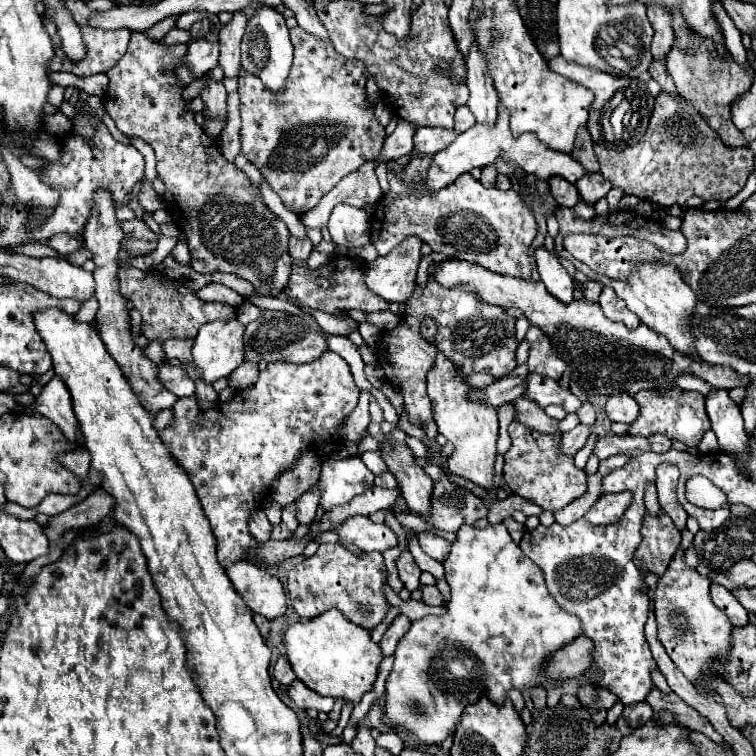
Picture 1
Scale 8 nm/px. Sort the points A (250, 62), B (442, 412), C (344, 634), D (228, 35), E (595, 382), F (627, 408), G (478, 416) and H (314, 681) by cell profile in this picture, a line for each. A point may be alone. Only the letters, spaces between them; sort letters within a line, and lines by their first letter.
A
B G
C H
D
E
F

